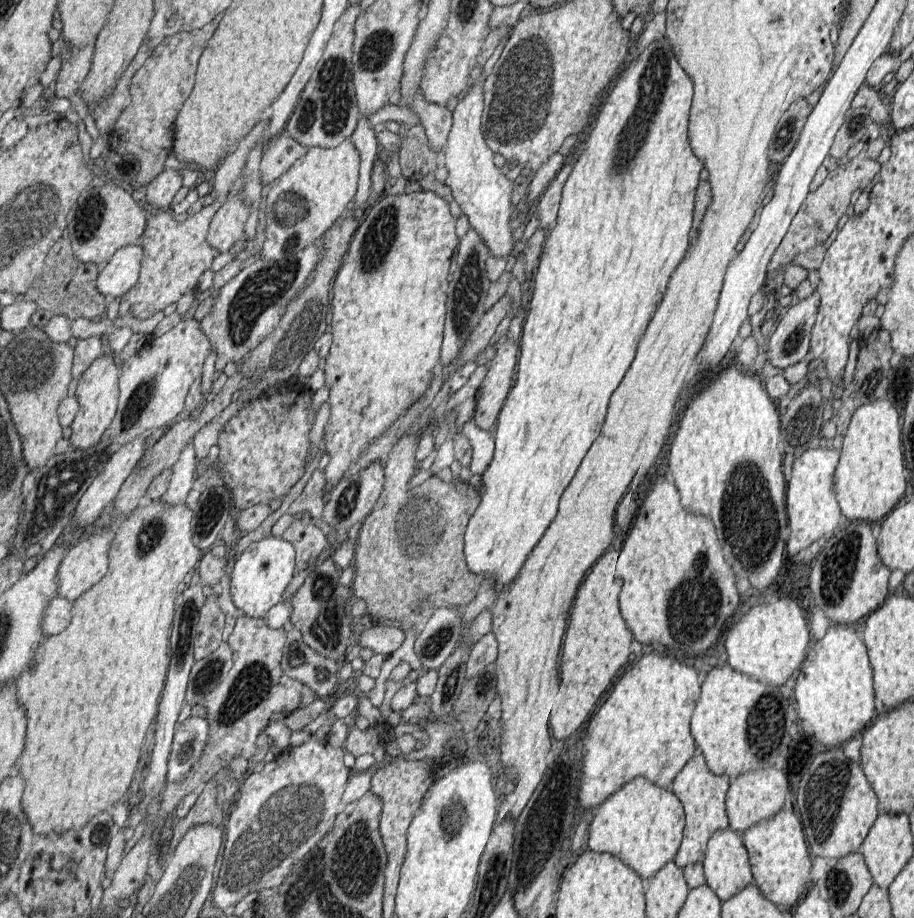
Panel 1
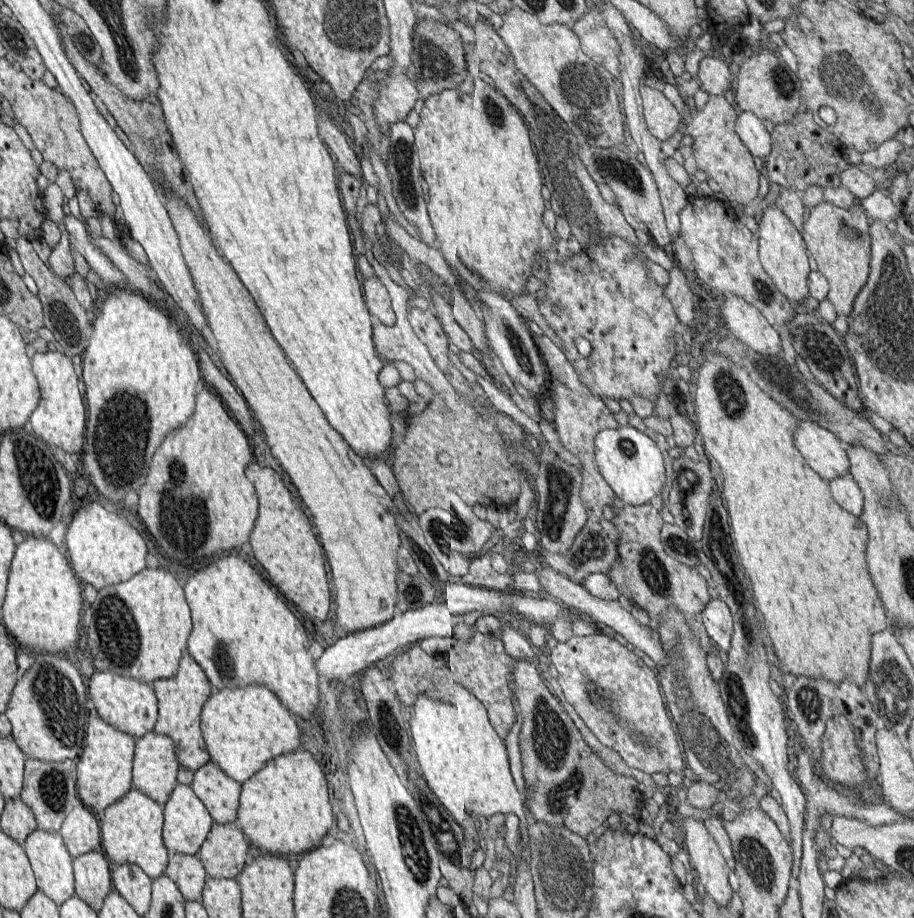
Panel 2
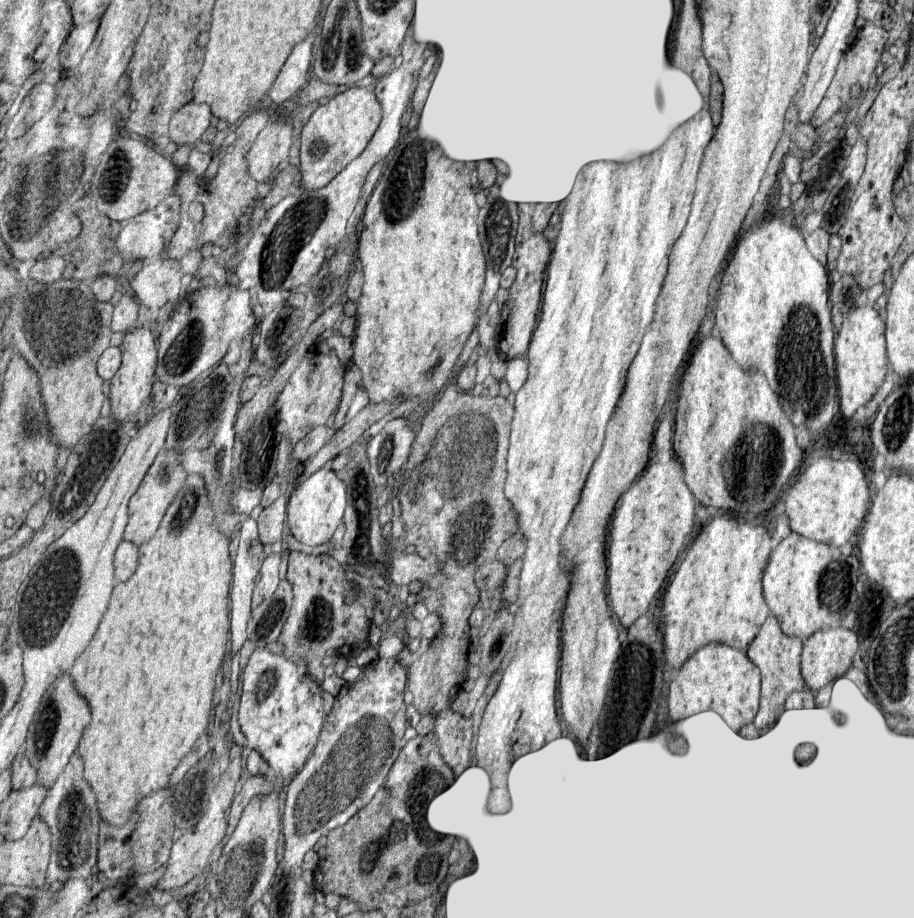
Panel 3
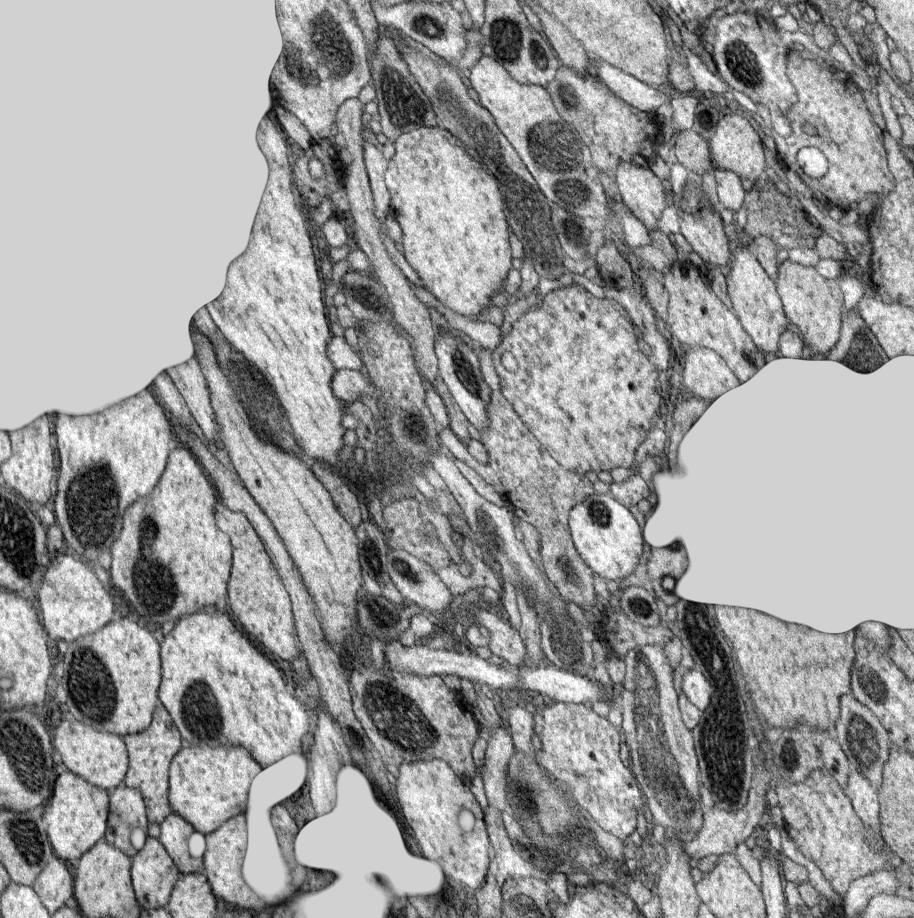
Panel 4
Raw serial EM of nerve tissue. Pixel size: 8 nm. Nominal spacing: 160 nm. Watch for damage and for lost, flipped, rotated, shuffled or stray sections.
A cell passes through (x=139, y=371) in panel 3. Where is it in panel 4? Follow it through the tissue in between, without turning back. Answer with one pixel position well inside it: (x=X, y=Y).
(x=756, y=301)

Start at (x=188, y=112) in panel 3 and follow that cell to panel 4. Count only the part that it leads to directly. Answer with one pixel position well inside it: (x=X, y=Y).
(x=694, y=153)

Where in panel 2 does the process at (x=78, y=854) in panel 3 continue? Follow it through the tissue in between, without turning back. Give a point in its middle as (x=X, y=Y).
(x=897, y=693)

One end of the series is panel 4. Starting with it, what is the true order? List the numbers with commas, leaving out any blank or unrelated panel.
4, 2, 1, 3

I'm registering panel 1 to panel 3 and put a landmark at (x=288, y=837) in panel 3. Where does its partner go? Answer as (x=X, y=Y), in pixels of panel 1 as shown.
(x=218, y=893)

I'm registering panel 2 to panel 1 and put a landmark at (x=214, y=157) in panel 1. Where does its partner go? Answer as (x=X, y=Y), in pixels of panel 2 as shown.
(x=652, y=32)

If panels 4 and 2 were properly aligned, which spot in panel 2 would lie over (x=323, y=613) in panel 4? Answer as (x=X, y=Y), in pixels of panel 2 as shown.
(x=353, y=573)

